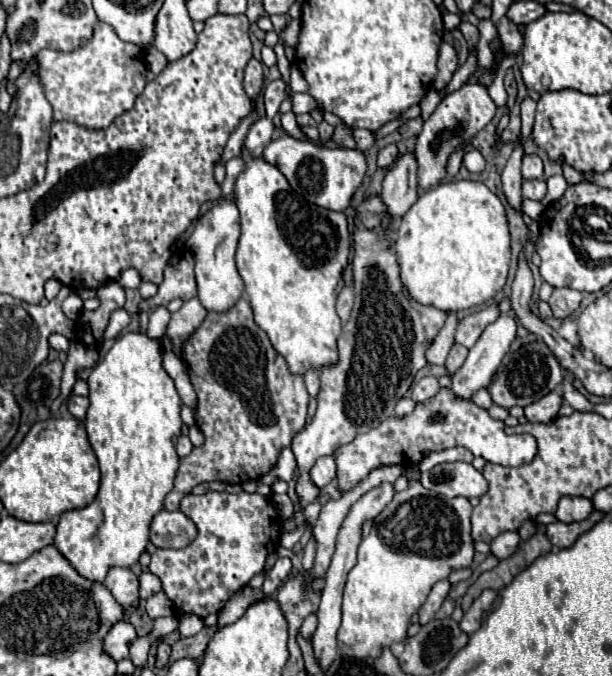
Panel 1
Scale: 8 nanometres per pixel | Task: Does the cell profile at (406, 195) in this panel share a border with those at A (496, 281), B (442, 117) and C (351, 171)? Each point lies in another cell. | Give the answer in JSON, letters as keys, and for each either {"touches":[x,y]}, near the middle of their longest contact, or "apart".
{"A":{"touches":[409,208]},"B":{"touches":[416,170]},"C":"apart"}

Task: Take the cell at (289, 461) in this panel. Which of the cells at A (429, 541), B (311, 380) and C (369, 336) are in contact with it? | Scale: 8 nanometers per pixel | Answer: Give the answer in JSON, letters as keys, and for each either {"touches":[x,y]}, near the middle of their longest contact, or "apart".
{"A":"apart","B":"apart","C":{"touches":[294,457]}}

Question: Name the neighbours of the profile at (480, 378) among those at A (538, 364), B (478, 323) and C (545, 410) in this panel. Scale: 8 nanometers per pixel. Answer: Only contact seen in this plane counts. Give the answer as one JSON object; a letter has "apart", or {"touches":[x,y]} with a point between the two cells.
{"A":{"touches":[493,376]},"B":{"touches":[482,330]},"C":"apart"}

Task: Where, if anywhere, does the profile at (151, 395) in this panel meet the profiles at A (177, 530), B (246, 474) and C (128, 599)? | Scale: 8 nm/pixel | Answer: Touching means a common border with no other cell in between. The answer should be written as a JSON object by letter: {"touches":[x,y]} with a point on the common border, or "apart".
{"A":{"touches":[151,522]},"B":{"touches":[173,482]},"C":{"touches":[113,566]}}

